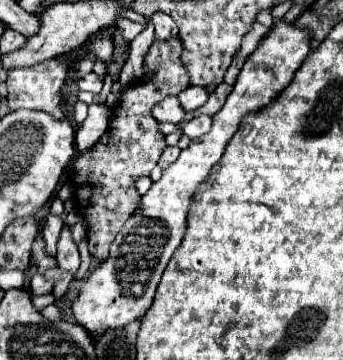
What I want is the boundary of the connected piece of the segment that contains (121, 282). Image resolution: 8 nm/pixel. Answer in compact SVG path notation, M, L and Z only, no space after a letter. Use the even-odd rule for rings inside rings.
M284 20L274 24L272 32L262 38L258 48L246 60L224 108L214 116L212 130L202 138L192 140L190 146L180 152L178 160L162 172L162 178L142 196L138 210L128 218L112 242L108 258L88 276L72 302L76 322L90 332L94 342L96 338L102 338L108 328L122 328L134 320L142 320L146 310L152 306L154 292L170 256L184 238L184 220L196 188L208 178L212 166L222 158L226 144L240 128L242 118L266 108L292 82L294 72L310 54L310 42L312 34L308 30L298 30L294 24L286 24Z

